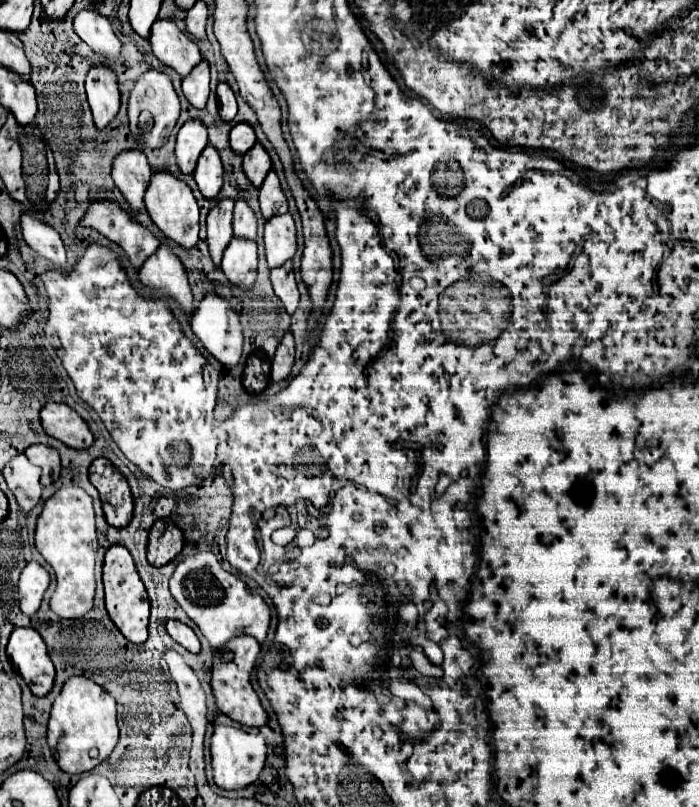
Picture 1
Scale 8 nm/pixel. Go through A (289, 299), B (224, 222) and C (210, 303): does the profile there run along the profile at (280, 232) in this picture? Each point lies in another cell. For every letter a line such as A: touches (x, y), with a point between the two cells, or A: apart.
A: touches (280, 265)
B: apart
C: apart

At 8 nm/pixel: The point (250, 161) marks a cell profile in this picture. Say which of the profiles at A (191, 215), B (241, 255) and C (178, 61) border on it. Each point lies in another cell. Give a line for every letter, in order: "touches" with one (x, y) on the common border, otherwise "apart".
A: apart
B: apart
C: apart

